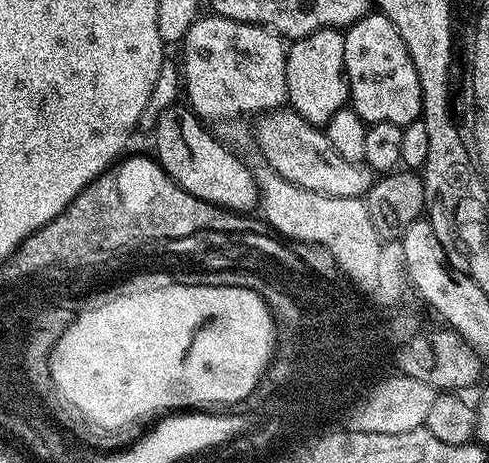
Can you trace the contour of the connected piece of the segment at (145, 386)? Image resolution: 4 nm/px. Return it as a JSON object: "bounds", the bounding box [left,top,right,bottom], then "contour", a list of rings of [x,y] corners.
{"bounds":[53,281,275,425],"contour":[[[172,281],[172,283],[163,284],[162,287],[148,287],[141,290],[133,289],[128,293],[117,293],[114,299],[98,302],[95,309],[91,309],[83,317],[79,317],[79,322],[76,325],[71,325],[71,330],[68,333],[63,333],[61,347],[56,347],[55,362],[53,363],[53,372],[57,383],[61,383],[61,391],[65,391],[65,395],[73,395],[73,399],[78,399],[81,402],[81,407],[85,407],[85,411],[89,411],[89,415],[98,416],[99,421],[125,421],[129,425],[133,422],[133,415],[137,415],[137,412],[144,415],[145,411],[154,411],[154,409],[161,411],[166,407],[173,407],[169,409],[184,407],[201,409],[206,406],[204,403],[237,403],[240,399],[248,400],[260,385],[275,352],[274,317],[265,303],[265,299],[251,288],[216,286],[212,283]]]}

